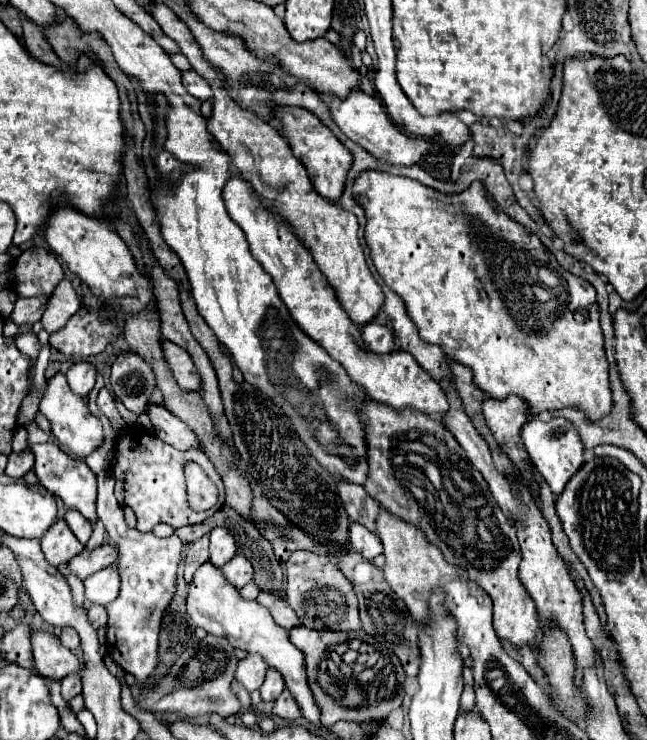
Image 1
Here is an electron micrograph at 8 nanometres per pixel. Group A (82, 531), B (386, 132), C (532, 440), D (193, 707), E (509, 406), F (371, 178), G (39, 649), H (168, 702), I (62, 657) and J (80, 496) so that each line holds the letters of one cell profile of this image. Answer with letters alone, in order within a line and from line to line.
A
B
C
D H
E
F
G I
J

